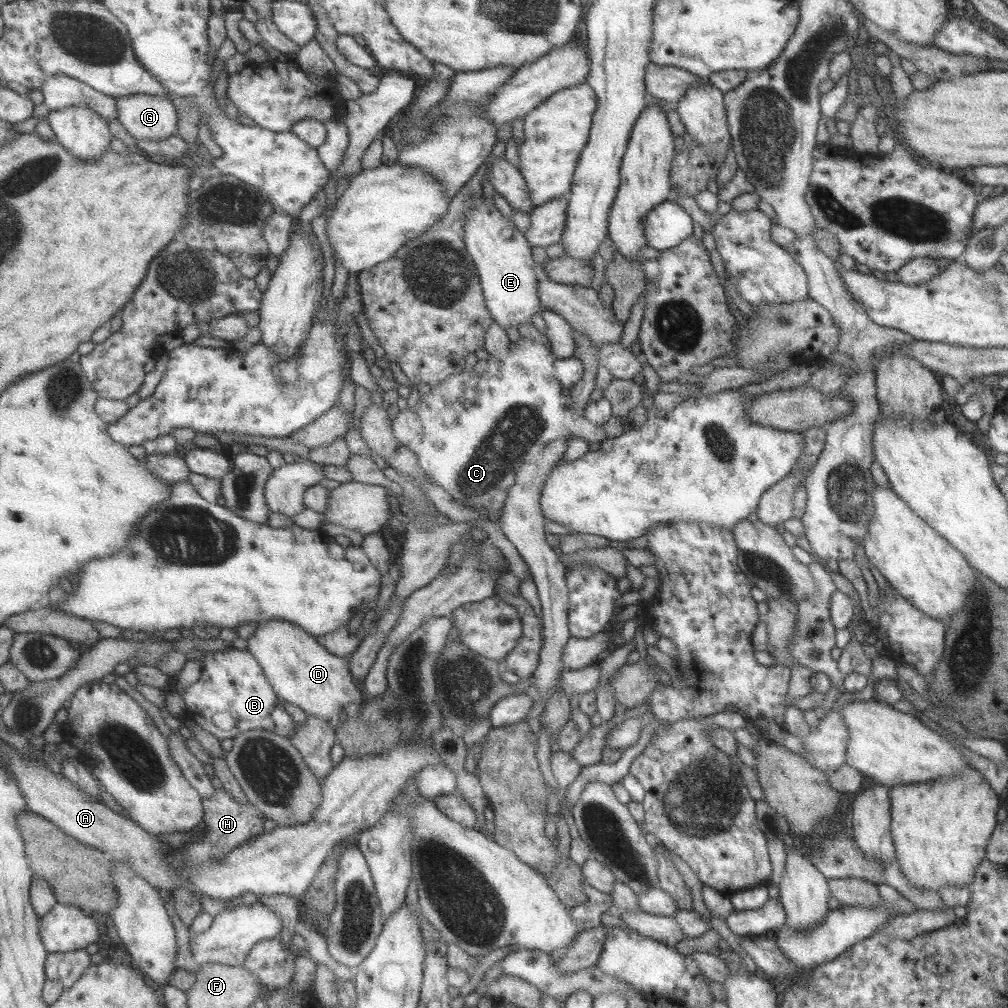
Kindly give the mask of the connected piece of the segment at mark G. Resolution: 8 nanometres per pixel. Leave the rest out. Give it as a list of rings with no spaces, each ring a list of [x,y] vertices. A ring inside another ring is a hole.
[[[137,95],[116,100],[119,102],[118,120],[135,140],[159,141],[177,134],[179,116],[172,99]]]

